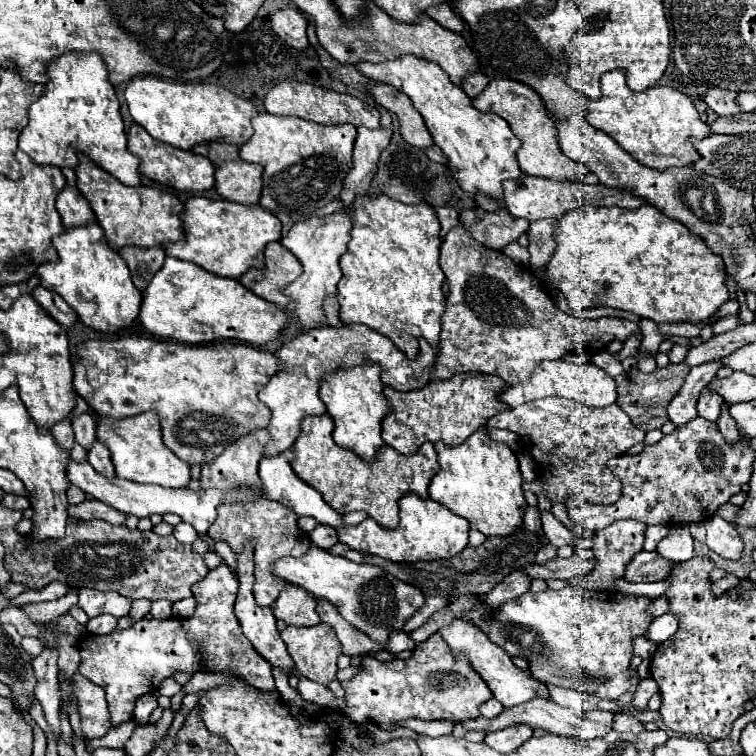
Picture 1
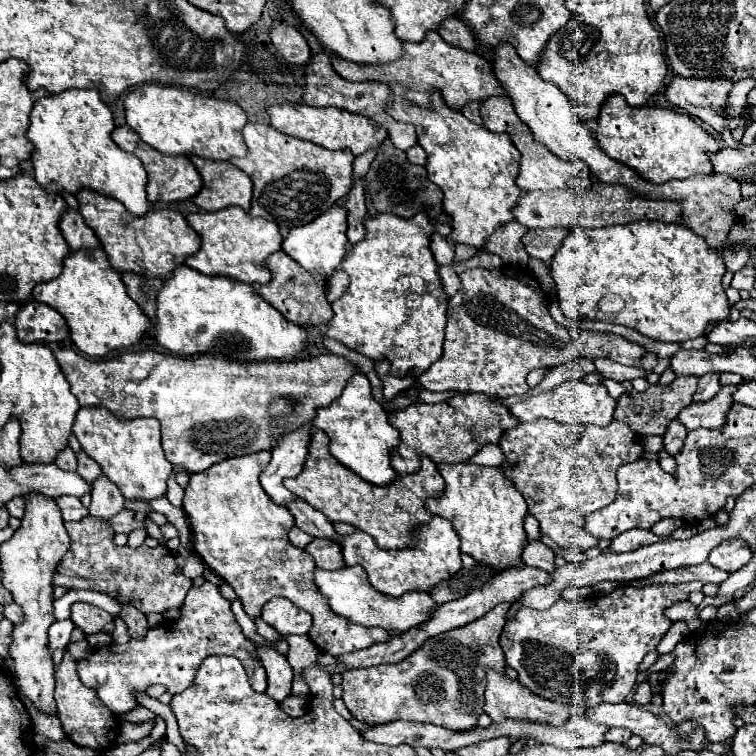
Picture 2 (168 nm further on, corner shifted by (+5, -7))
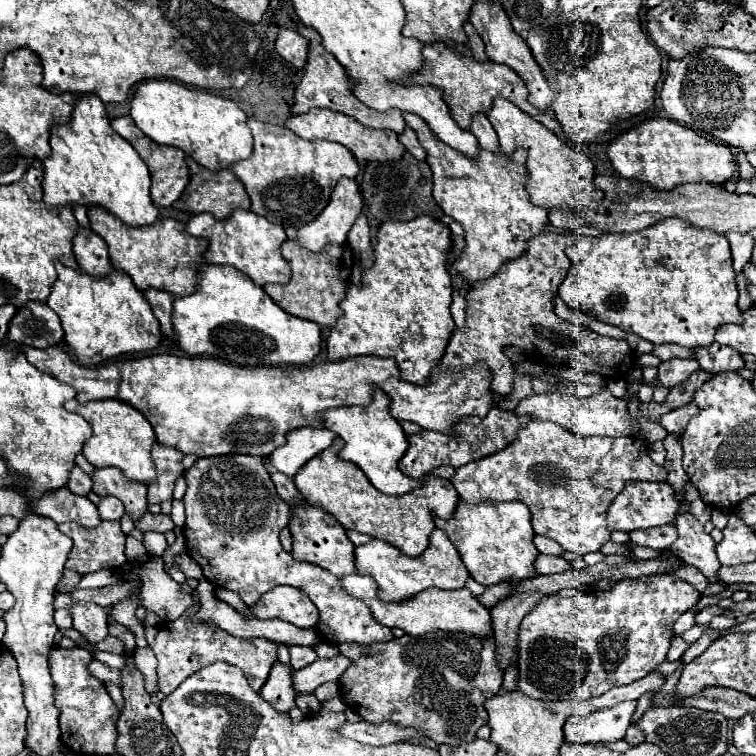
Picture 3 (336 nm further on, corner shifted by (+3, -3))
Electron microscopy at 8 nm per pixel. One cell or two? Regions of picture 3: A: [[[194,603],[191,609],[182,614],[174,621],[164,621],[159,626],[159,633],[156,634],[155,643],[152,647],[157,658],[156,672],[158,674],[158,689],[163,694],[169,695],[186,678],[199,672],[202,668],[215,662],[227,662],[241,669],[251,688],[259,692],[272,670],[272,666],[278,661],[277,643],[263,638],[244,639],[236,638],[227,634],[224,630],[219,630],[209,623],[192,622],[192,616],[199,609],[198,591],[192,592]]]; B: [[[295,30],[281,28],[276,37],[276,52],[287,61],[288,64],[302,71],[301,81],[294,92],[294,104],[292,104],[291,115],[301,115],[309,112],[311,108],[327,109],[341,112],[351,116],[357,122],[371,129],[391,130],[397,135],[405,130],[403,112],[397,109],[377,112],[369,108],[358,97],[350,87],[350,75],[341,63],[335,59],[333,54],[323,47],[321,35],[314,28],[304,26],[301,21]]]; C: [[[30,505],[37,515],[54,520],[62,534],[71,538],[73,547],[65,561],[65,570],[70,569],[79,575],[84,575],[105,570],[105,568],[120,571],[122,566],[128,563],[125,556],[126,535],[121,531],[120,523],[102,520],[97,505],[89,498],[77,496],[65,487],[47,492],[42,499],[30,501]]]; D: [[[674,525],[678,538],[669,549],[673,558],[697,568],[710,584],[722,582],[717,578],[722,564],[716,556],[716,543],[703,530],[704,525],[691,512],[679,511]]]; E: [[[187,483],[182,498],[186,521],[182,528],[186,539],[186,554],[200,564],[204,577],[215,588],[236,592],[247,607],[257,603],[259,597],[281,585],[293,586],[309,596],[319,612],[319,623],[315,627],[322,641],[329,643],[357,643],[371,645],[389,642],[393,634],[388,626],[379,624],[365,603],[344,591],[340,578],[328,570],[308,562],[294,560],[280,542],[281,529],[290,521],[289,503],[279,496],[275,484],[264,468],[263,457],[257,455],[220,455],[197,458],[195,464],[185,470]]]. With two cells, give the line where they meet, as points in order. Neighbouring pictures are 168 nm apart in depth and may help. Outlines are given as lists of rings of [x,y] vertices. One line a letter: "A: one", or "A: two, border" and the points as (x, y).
A: one
B: two, border (295, 30), (308, 42), (307, 61), (301, 70)
C: two, border (102, 520), (95, 527), (89, 528), (83, 527), (74, 521), (65, 521), (58, 525)
D: one
E: one

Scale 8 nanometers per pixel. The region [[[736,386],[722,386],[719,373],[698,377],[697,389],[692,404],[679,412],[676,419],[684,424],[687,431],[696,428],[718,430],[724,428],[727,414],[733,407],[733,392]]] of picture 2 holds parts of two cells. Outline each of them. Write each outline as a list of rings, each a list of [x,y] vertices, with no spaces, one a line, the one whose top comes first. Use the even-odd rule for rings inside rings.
[[[719,373],[704,374],[704,376],[698,377],[697,389],[692,403],[699,404],[711,400],[720,392],[721,387]]]
[[[722,386],[719,393],[714,398],[703,403],[692,403],[679,412],[676,419],[684,424],[687,431],[696,428],[707,428],[718,430],[724,428],[727,414],[733,407],[733,392],[736,386]]]

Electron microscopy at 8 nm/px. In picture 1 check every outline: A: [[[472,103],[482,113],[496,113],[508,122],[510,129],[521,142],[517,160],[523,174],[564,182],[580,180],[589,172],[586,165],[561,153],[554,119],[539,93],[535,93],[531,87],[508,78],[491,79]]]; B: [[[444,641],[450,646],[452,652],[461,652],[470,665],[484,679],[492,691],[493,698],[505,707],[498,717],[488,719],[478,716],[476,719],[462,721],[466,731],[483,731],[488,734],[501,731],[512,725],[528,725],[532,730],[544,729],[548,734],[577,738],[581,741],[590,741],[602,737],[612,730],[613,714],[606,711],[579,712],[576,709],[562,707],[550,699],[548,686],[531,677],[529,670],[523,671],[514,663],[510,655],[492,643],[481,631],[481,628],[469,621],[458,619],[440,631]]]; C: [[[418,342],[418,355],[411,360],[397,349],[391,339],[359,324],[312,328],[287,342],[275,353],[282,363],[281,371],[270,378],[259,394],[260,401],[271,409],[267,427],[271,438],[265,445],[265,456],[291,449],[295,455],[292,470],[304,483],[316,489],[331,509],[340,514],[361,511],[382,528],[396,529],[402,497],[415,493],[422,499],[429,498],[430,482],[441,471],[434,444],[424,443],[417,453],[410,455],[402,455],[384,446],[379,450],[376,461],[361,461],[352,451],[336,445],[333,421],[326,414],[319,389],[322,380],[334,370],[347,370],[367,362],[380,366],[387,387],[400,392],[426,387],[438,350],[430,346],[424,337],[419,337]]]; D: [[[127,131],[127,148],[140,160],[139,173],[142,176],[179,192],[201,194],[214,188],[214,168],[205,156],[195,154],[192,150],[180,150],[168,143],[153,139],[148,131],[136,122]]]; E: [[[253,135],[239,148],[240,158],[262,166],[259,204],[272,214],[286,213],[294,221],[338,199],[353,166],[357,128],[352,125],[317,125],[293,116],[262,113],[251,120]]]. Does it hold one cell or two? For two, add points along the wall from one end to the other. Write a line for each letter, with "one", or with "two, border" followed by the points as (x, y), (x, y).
A: one
B: two, border (549, 698), (532, 698), (505, 708)
C: two, border (325, 414), (306, 416), (300, 422), (299, 434), (291, 448)
D: one
E: one

